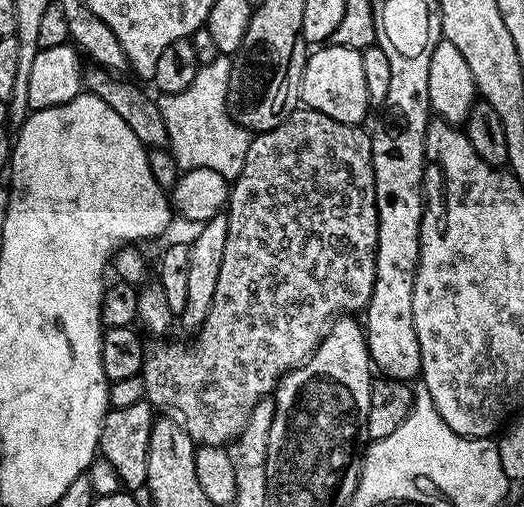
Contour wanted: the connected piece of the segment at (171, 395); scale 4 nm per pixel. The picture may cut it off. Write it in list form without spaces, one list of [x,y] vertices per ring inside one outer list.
[[[297,109],[287,120],[281,125],[277,125],[272,131],[260,131],[254,136],[249,145],[249,153],[245,153],[245,166],[241,168],[241,173],[230,184],[230,199],[227,200],[225,206],[225,214],[227,217],[227,236],[225,237],[225,257],[221,257],[221,273],[217,273],[217,290],[213,292],[213,305],[209,305],[209,317],[205,317],[203,328],[194,336],[195,347],[191,347],[188,351],[178,351],[175,347],[166,347],[163,341],[155,347],[155,352],[144,354],[143,384],[145,385],[145,399],[150,403],[152,408],[158,409],[160,412],[170,412],[178,423],[183,427],[185,433],[189,433],[189,437],[195,444],[204,447],[221,447],[226,448],[228,445],[235,442],[235,438],[247,428],[247,422],[251,416],[251,411],[258,403],[264,402],[279,386],[280,379],[292,371],[294,367],[300,367],[308,357],[311,356],[319,347],[319,342],[327,336],[327,328],[329,324],[340,317],[351,317],[356,313],[366,312],[367,302],[371,300],[373,293],[373,285],[375,284],[375,254],[377,253],[377,201],[375,200],[375,174],[373,173],[373,153],[371,152],[371,137],[370,134],[362,126],[353,123],[342,123],[333,117],[329,117],[320,111],[310,109]]]

